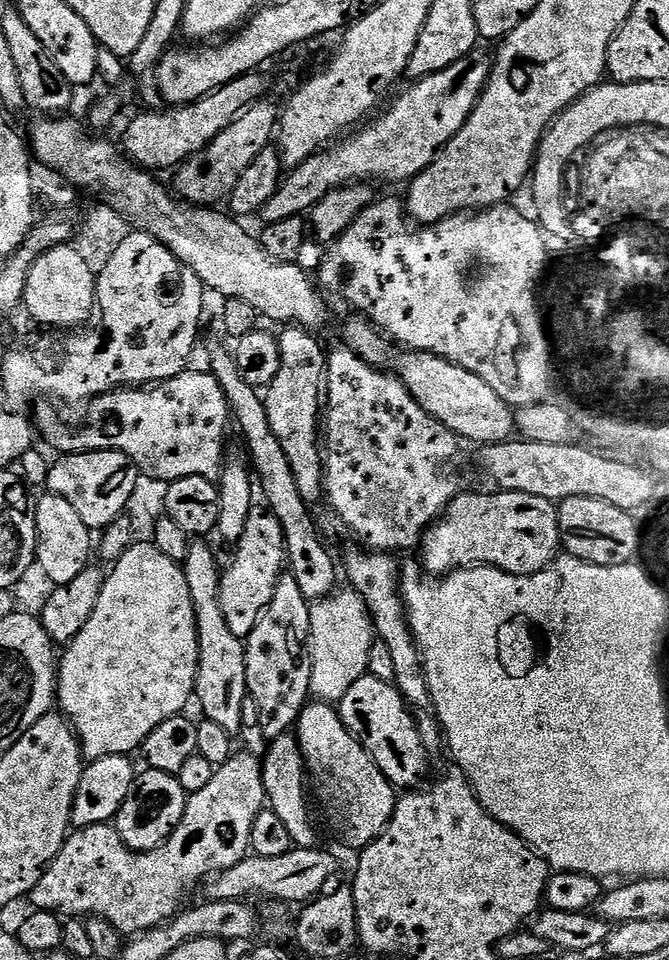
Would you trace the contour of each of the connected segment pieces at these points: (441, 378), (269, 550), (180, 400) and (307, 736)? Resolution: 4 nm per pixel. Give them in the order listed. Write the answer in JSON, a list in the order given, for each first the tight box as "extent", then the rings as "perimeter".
[{"extent":[343,318,516,446],"perimeter":[[[364,318],[352,319],[356,320],[350,321],[344,328],[343,347],[373,368],[391,370],[399,376],[412,397],[431,416],[438,418],[442,426],[455,432],[461,441],[473,440],[476,446],[483,446],[513,439],[516,428],[513,409],[508,407],[508,403],[488,383],[478,378],[478,374],[470,374],[470,370],[460,368],[457,364],[429,352],[398,350],[397,345],[375,324]]]},{"extent":[220,507,286,641],"perimeter":[[[253,507],[246,518],[241,540],[234,545],[234,551],[232,561],[226,564],[220,577],[220,601],[226,626],[230,626],[238,639],[245,641],[270,606],[276,584],[286,568],[282,522],[278,522],[267,507]]]},{"extent":[34,370,230,482],"perimeter":[[[186,370],[182,374],[178,374],[174,378],[164,381],[163,384],[153,384],[151,386],[141,386],[138,388],[118,388],[114,392],[107,392],[101,396],[96,396],[87,405],[88,417],[85,418],[84,424],[67,424],[64,421],[64,416],[59,412],[57,405],[52,402],[40,402],[34,408],[34,428],[37,433],[44,435],[44,440],[52,448],[57,448],[57,453],[71,454],[73,452],[121,452],[126,454],[134,462],[137,473],[141,477],[149,476],[152,480],[164,480],[163,482],[171,482],[174,480],[181,480],[182,478],[194,478],[201,476],[207,480],[216,482],[219,481],[221,472],[226,463],[224,457],[224,435],[228,432],[228,424],[230,428],[230,409],[228,407],[228,400],[224,396],[222,386],[213,378],[212,373],[207,370],[201,372],[192,372],[193,370]]]},{"extent":[294,703,398,850],"perimeter":[[[331,703],[305,704],[294,731],[315,799],[317,796],[324,803],[325,810],[340,820],[340,832],[345,842],[355,850],[363,850],[367,844],[374,843],[392,820],[398,799],[397,789],[384,777],[382,770],[378,770],[366,749],[353,738],[351,730],[344,725],[339,711]]]}]

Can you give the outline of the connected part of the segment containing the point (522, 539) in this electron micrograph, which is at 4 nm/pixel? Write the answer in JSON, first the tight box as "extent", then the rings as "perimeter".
{"extent":[418,491,561,576],"perimeter":[[[461,491],[448,504],[444,515],[424,533],[418,552],[424,555],[422,567],[428,574],[447,574],[457,568],[473,566],[491,566],[500,568],[515,576],[533,576],[546,566],[550,566],[561,555],[560,527],[558,526],[557,505],[546,498],[534,498],[534,494],[521,492],[492,492]]]}

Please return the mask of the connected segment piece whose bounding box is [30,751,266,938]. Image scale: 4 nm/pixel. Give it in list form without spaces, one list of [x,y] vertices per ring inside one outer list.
[[[239,752],[217,767],[214,778],[210,778],[206,787],[189,795],[182,822],[178,822],[174,834],[170,834],[167,842],[154,850],[135,852],[128,848],[111,823],[73,831],[64,841],[60,853],[42,874],[42,878],[38,878],[30,894],[33,904],[31,907],[42,912],[55,912],[64,918],[101,916],[128,938],[135,938],[141,932],[157,928],[171,920],[185,907],[184,899],[196,887],[197,891],[205,878],[242,862],[249,855],[252,846],[250,826],[254,826],[254,818],[266,807],[266,801],[260,769],[261,757],[257,753],[255,756],[252,752]]]

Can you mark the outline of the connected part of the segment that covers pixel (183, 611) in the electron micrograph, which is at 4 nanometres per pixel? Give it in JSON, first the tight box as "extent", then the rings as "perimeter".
{"extent":[56,542,198,761],"perimeter":[[[151,542],[132,543],[119,558],[111,565],[110,571],[104,577],[102,594],[98,594],[98,606],[94,606],[94,614],[90,614],[90,622],[78,630],[78,634],[63,649],[58,660],[58,679],[56,682],[56,700],[58,708],[63,715],[68,717],[72,731],[80,737],[80,749],[84,751],[85,761],[106,758],[107,756],[126,756],[136,751],[143,745],[144,740],[162,722],[181,715],[184,707],[194,700],[196,691],[196,675],[198,674],[198,630],[194,618],[194,602],[190,598],[190,586],[186,586],[186,574],[177,561],[166,558],[162,550],[158,550]]]}

